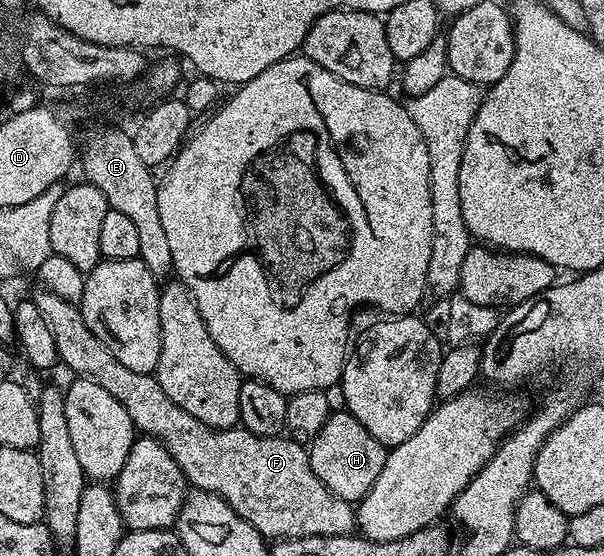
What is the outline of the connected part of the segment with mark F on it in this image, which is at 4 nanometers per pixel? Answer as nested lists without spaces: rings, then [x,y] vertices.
[[[41,288],[35,290],[35,294],[32,294],[32,301],[40,309],[41,315],[44,316],[45,322],[52,330],[59,361],[64,366],[66,364],[73,371],[73,375],[92,380],[92,384],[100,384],[100,388],[106,389],[111,396],[116,396],[116,400],[120,400],[120,404],[124,404],[124,412],[128,412],[128,416],[132,416],[135,431],[147,438],[155,438],[172,456],[172,460],[176,460],[180,472],[193,489],[207,490],[220,496],[267,540],[303,538],[304,536],[340,536],[351,533],[355,529],[355,507],[340,496],[336,496],[336,492],[328,489],[320,480],[320,476],[316,476],[316,472],[312,472],[310,455],[303,443],[295,442],[289,436],[265,438],[241,428],[213,430],[211,426],[200,424],[200,420],[196,420],[196,416],[192,416],[188,412],[184,412],[184,408],[172,404],[168,392],[164,392],[164,388],[160,388],[154,374],[132,372],[132,368],[120,364],[120,360],[116,360],[116,356],[112,356],[112,352],[108,352],[108,344],[104,344],[94,335],[92,328],[88,328],[81,309],[75,303],[61,300],[60,296]]]

